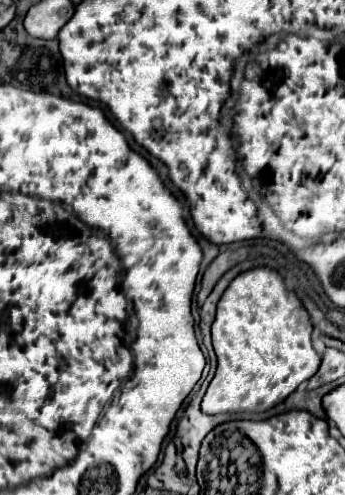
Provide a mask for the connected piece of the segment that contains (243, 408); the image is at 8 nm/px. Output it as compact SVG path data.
M259 267L235 277L217 305L217 317L211 327L217 371L201 399L201 411L205 415L263 413L285 401L287 395L291 395L303 381L311 379L319 369L321 357L311 345L311 331L313 327L307 311L301 307L295 293L287 291L283 279L275 271Z

